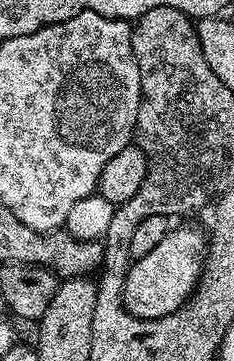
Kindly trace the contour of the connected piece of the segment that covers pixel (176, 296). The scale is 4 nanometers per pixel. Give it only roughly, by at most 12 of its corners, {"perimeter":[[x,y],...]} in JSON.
{"perimeter":[[175,226],[131,262],[122,306],[141,319],[180,310],[198,287],[207,236]]}

